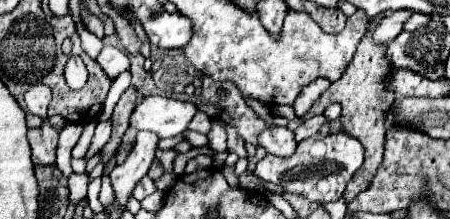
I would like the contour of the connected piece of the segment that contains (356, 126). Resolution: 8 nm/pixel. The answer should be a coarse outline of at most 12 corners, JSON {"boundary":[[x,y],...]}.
{"boundary":[[369,25],[343,77],[303,115],[341,105],[341,131],[365,147],[347,183],[349,203],[365,191],[383,159],[387,45]]}

